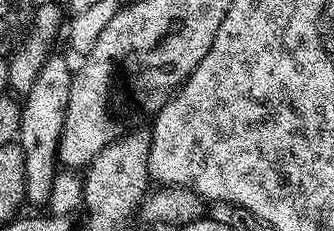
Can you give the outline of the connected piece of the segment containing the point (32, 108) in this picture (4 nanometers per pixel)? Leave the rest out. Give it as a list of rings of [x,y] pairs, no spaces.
[[[58,54],[48,56],[45,66],[41,66],[41,74],[37,74],[37,82],[33,82],[22,101],[17,142],[23,147],[25,154],[25,200],[28,205],[46,205],[51,199],[53,178],[59,164],[59,139],[65,126],[65,110],[69,106],[72,75],[72,65],[67,65]]]

